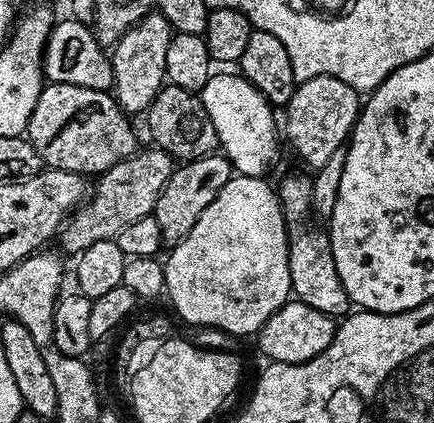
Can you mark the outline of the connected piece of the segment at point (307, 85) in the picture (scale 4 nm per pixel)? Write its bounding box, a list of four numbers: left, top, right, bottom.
[284,75,360,171]

